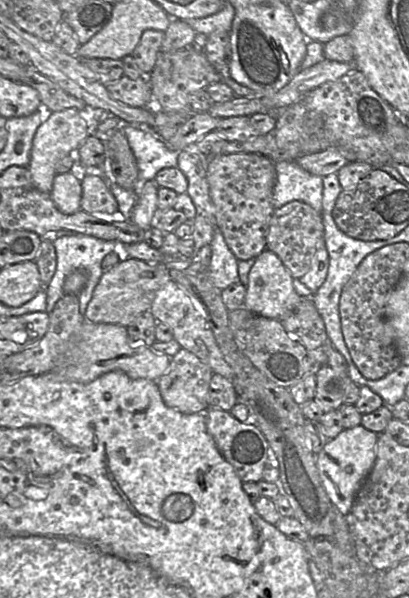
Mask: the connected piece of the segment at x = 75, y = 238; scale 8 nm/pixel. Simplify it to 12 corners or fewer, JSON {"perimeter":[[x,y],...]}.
{"perimeter":[[78,233],[53,241],[56,270],[46,286],[45,312],[65,294],[78,268],[88,281],[78,294],[85,315],[115,240]]}

